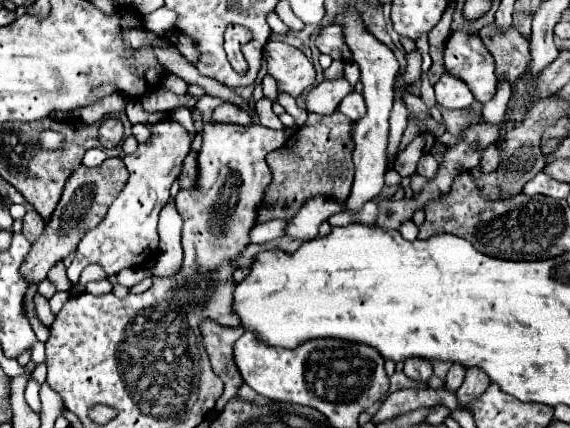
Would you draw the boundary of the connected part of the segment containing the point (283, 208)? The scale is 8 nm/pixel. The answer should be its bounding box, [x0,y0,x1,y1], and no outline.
[255,112,353,224]

